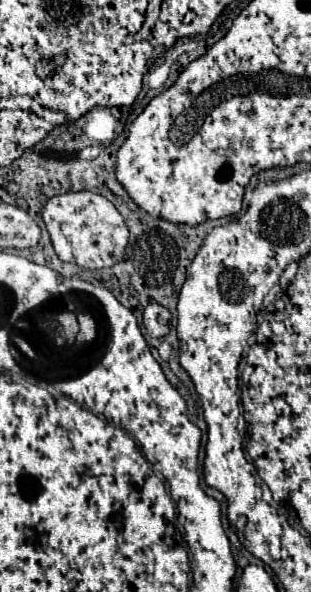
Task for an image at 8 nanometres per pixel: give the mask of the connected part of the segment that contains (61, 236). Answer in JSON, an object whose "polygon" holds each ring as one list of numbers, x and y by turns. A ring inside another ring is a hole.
{"polygon":[[81,190,53,196,43,208,43,220,49,230,53,248,63,262,99,270,115,266,125,254,129,230,123,222,123,216,105,196,97,192]]}

